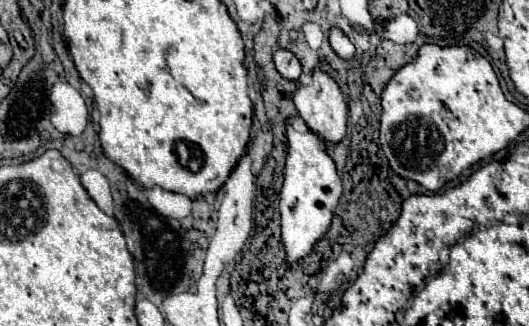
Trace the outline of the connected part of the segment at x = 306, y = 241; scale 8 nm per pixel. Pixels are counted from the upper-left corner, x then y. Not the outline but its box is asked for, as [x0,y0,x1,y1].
[279,116,343,266]

